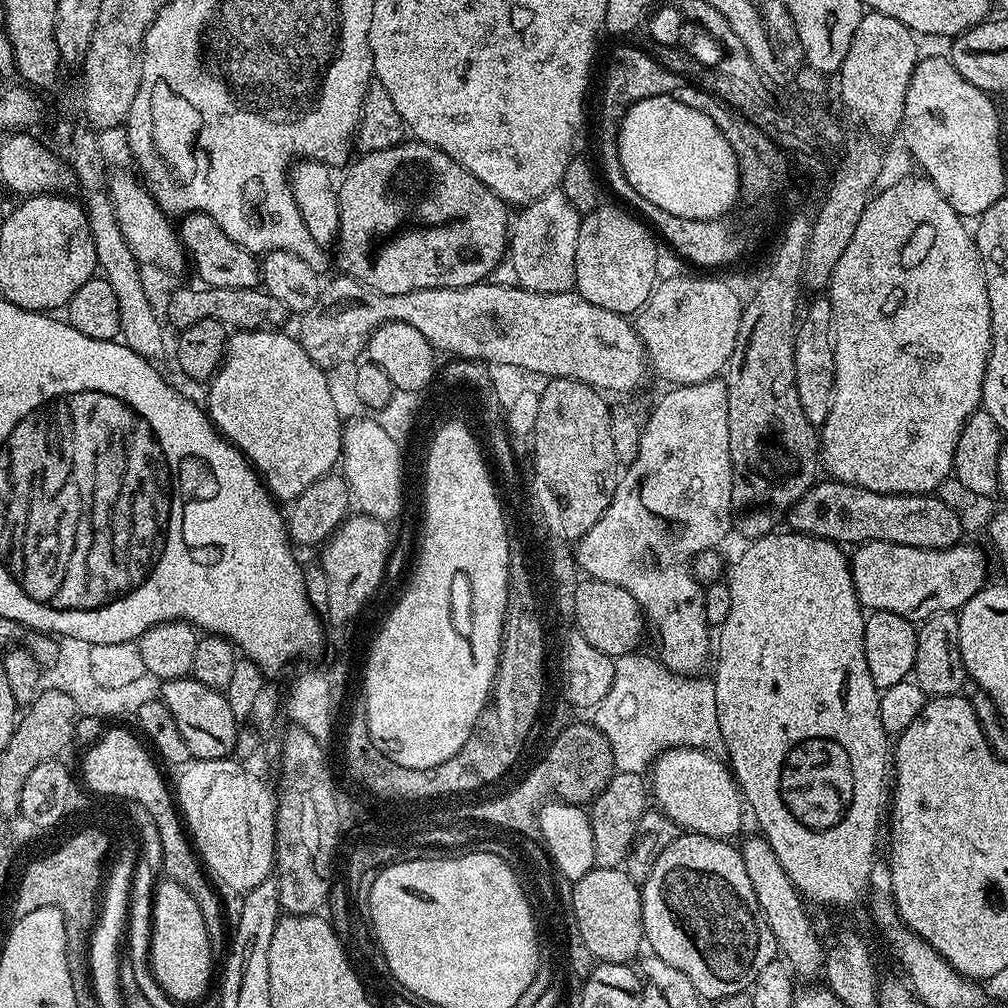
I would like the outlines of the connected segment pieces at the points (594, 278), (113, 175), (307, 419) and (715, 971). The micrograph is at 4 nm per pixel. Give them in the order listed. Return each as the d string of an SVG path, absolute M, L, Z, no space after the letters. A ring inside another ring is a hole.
M601 206L581 219L576 251L575 291L586 298L586 302L594 302L594 306L621 314L635 314L646 302L650 288L654 285L658 244L643 219L620 208Z
M124 168L111 169L107 173L108 194L122 236L141 265L153 264L154 267L176 276L184 267L186 269L189 267L190 257L180 240L177 225L168 221L171 220L169 213L156 203L147 187L139 179L137 180Z
M259 328L256 332L236 330L229 335L224 362L207 385L209 420L232 447L239 448L252 461L252 467L260 473L260 479L277 501L291 502L298 498L310 482L329 475L341 459L342 419L328 376L329 373L306 354L295 335L287 336L284 330Z
M677 835L676 841L662 850L662 858L654 862L654 870L650 870L648 879L644 881L640 897L644 939L647 947L652 947L649 948L651 955L662 958L662 962L674 966L674 970L682 970L705 1001L715 1002L726 994L749 991L759 972L771 960L777 959L775 936L758 906L739 847L727 839Z

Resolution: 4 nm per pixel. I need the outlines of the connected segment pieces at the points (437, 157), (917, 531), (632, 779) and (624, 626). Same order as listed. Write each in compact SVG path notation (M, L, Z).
M415 138L390 146L386 150L374 150L363 153L361 160L353 159L347 165L348 173L344 181L339 181L338 195L340 197L340 230L334 241L336 248L336 264L339 271L353 280L362 282L366 287L382 294L410 294L414 290L427 288L465 288L471 284L487 281L494 269L505 259L506 249L510 244L510 216L508 220L509 205L490 186L486 186L470 170L466 170L454 158L450 158L442 150L424 144Z
M831 478L813 484L786 514L786 524L791 531L804 536L820 536L841 546L859 546L877 540L926 550L953 548L961 543L964 524L960 520L963 520L961 513L946 506L936 494L887 496Z
M616 772L614 776L610 778L609 784L600 794L596 796L590 804L590 815L592 817L592 829L594 830L594 858L596 859L596 867L598 868L619 868L623 865L624 861L628 858L628 851L632 848L634 842L634 834L638 830L638 822L642 818L642 814L649 807L650 804L650 788L646 783L645 777L639 772Z
M581 579L581 584L571 589L570 611L574 617L575 627L590 642L590 646L602 650L602 654L611 656L631 656L644 640L646 621L644 612L638 602L622 586L614 586L610 582Z

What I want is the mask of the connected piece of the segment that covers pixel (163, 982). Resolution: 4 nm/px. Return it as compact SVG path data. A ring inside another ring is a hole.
M167 878L161 879L156 885L154 899L151 901L152 943L150 967L156 980L164 988L164 995L176 1002L182 1000L199 1001L209 991L208 983L212 980L212 963L214 957L210 950L210 938L206 934L206 922L202 918L202 910L198 910L198 902L178 882Z

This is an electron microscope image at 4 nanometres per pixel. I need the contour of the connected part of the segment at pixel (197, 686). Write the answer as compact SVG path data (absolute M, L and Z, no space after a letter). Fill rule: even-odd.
M191 678L163 681L162 699L170 714L178 722L178 730L194 730L193 757L208 754L208 760L226 760L237 751L238 722L234 714L230 714L230 702L226 702L223 692L214 690L202 682Z

